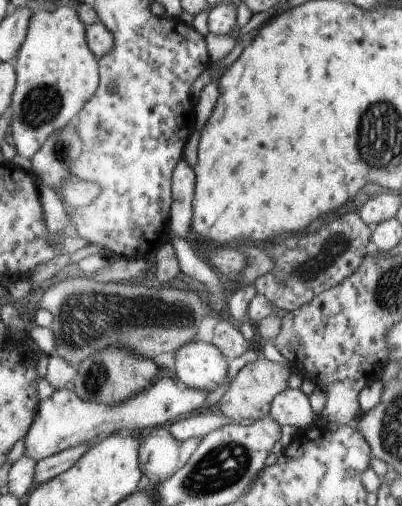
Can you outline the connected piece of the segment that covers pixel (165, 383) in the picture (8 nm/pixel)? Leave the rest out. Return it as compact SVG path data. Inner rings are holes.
M161 377L142 392L132 395L130 398L114 404L104 404L103 402L92 402L91 400L79 399L75 392L66 388L55 390L47 399L40 401L38 411L34 415L30 429L26 431L23 441L23 453L36 461L50 458L52 455L58 454L67 448L73 448L81 444L89 444L92 440L100 439L115 432L130 432L133 429L145 429L145 427L155 427L155 425L163 425L165 421L173 421L181 415L187 413L195 413L199 408L206 405L207 390L198 390L189 386L179 385L177 381L169 377Z

